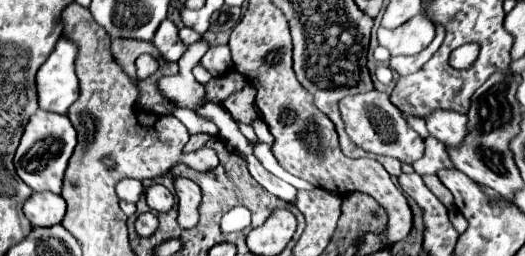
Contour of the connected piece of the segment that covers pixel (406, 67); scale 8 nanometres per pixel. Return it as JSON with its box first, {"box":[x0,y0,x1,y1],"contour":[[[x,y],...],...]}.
{"box":[390,27,444,77],"contour":[[[436,27],[436,37],[434,37],[434,41],[430,43],[430,47],[426,51],[422,51],[418,55],[412,55],[412,57],[392,57],[390,59],[390,69],[396,71],[400,77],[410,75],[410,73],[416,73],[438,51],[442,39],[444,39],[444,29],[442,27]]]}

